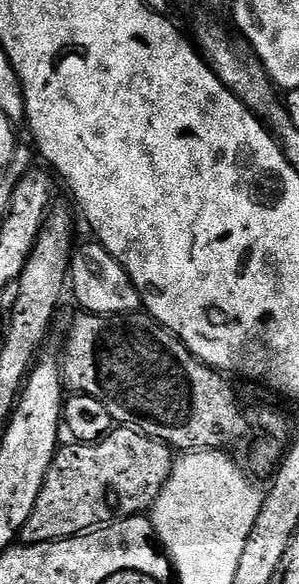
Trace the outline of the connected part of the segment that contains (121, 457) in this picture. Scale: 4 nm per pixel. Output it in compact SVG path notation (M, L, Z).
M115 428L98 442L70 445L60 445L55 451L55 459L45 476L41 496L37 496L35 513L39 516L24 524L19 533L18 541L22 545L32 546L42 542L56 542L62 538L76 538L78 534L98 530L110 522L119 522L122 518L133 518L150 511L176 463L171 447L164 442L126 428Z

